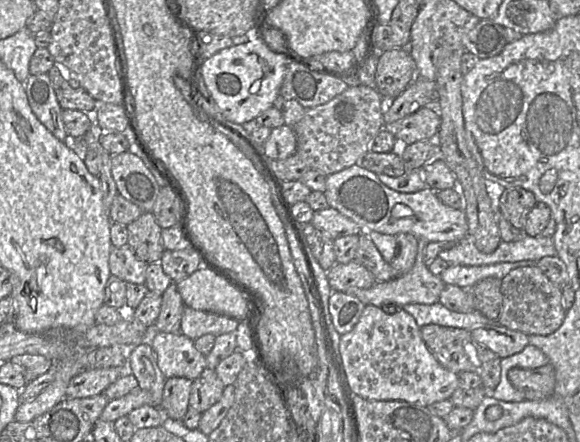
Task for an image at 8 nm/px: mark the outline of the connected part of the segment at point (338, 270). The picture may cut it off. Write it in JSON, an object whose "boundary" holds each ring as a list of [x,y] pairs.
{"boundary":[[[356,261],[336,263],[327,271],[327,279],[333,291],[344,293],[351,287],[368,289],[376,282],[372,273]]]}

